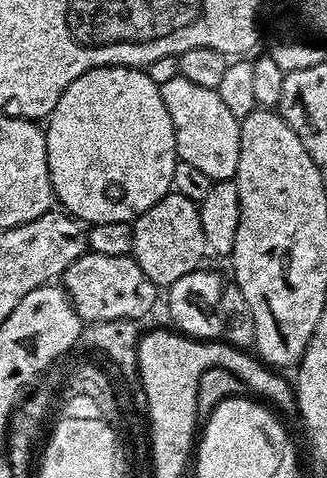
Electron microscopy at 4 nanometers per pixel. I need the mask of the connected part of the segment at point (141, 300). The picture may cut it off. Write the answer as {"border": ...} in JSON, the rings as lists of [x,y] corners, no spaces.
{"border":[[[93,253],[83,254],[82,267],[82,303],[80,311],[83,316],[97,317],[99,320],[116,321],[131,319],[142,321],[154,310],[154,302],[159,302],[160,291],[144,274],[144,269],[130,255],[104,257]]]}

